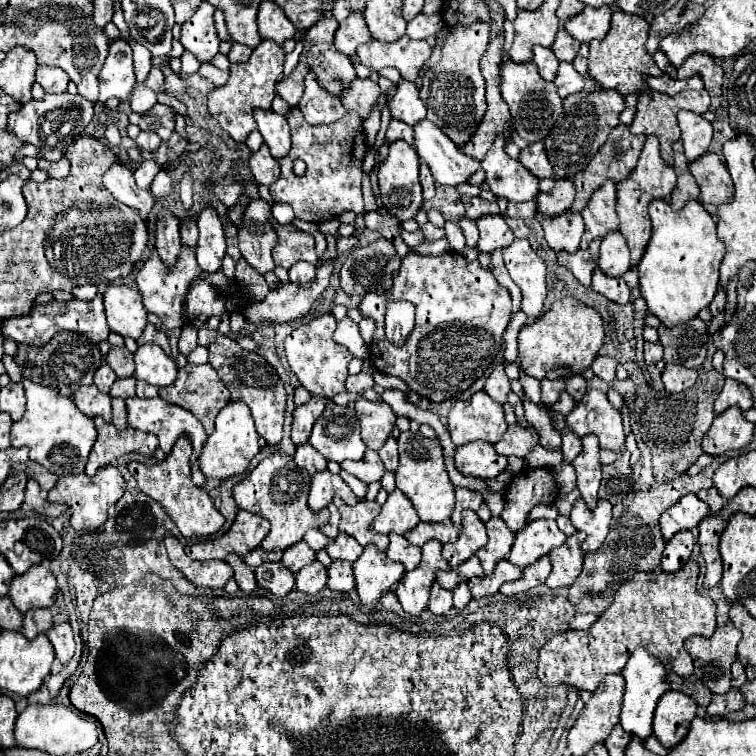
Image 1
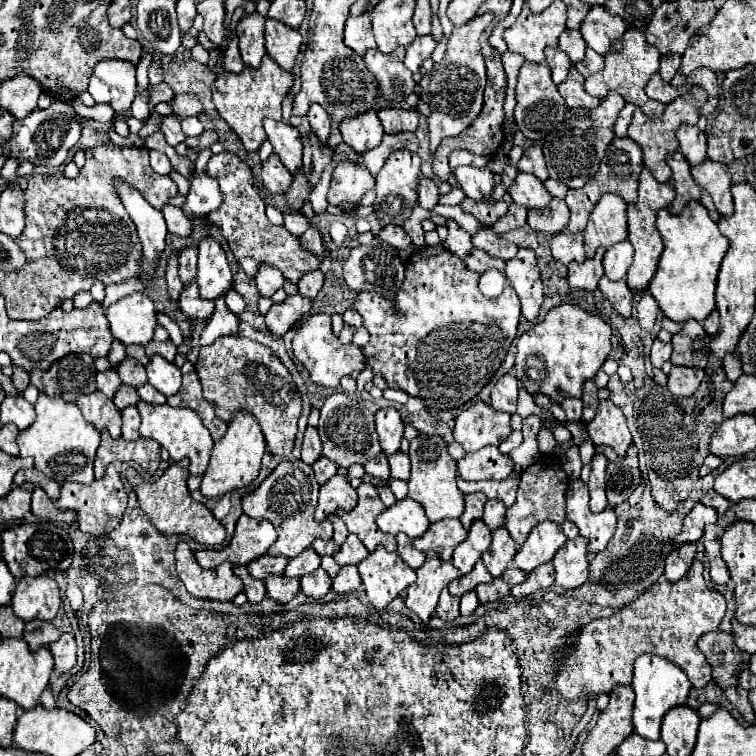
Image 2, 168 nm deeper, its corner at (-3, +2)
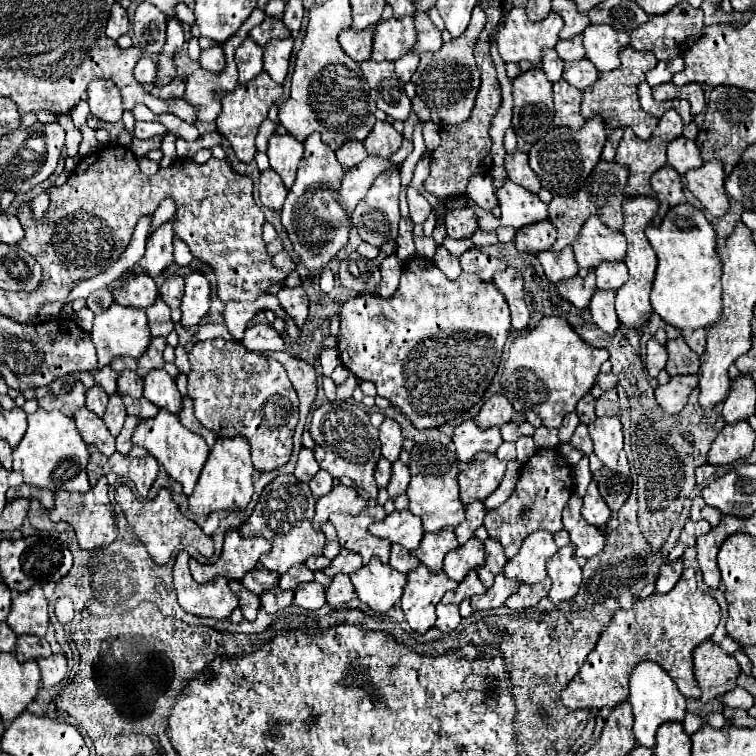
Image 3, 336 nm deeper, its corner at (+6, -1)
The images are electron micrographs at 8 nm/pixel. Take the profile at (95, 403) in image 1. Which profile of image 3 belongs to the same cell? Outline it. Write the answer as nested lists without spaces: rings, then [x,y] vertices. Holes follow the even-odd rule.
[[[84,407],[84,409],[76,411],[74,421],[76,421],[76,427],[78,427],[78,431],[80,431],[86,445],[96,445],[100,449],[100,453],[106,455],[106,457],[116,451],[114,437],[104,427],[104,421],[98,415],[94,415],[92,411],[88,411]]]

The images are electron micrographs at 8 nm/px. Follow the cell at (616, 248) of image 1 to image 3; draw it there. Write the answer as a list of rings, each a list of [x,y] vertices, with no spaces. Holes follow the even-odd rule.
[[[602,263],[596,267],[596,285],[598,289],[618,291],[628,281],[628,269],[624,263]]]

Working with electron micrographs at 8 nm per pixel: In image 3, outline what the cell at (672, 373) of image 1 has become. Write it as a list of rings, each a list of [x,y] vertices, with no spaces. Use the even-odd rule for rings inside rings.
[[[684,375],[684,377],[672,377],[666,385],[656,387],[656,401],[666,413],[680,413],[692,389],[698,385],[698,375]]]

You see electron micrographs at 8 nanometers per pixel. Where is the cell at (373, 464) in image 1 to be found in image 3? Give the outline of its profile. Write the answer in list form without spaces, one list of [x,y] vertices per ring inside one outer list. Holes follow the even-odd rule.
[[[382,457],[382,459],[378,461],[378,465],[376,465],[376,473],[374,473],[378,487],[386,487],[388,481],[390,481],[390,475],[392,475],[392,463],[390,463],[388,459]]]

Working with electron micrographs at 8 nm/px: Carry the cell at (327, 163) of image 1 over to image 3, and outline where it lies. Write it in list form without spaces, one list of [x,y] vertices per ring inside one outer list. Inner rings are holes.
[[[370,155],[364,159],[364,163],[346,171],[344,179],[342,179],[340,193],[338,193],[340,203],[352,213],[354,207],[360,203],[360,199],[364,199],[364,195],[368,193],[376,177],[388,169],[398,169],[398,165]]]

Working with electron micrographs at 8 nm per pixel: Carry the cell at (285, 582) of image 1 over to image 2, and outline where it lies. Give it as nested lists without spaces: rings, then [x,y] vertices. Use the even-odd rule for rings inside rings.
[[[281,574],[281,576],[267,576],[263,582],[265,582],[265,588],[267,588],[267,594],[273,600],[281,602],[281,604],[289,602],[299,592],[299,580],[287,578],[285,574]]]

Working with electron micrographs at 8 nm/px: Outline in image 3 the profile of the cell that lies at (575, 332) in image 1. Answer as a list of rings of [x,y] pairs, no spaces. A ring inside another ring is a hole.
[[[544,317],[530,333],[514,339],[500,379],[502,391],[516,411],[532,409],[540,415],[542,425],[560,427],[564,415],[572,413],[576,403],[592,389],[606,359],[608,351],[586,345],[568,321]]]

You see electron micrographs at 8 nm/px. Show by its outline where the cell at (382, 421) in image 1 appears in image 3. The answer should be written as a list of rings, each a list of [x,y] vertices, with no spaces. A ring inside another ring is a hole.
[[[384,419],[384,423],[380,425],[380,443],[382,443],[382,455],[394,463],[398,461],[398,455],[402,451],[402,431],[400,425],[394,419]]]

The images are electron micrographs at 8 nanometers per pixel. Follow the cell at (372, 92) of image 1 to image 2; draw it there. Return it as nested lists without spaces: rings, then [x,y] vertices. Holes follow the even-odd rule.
[[[375,108],[373,112],[363,112],[361,116],[343,120],[339,124],[339,130],[343,134],[343,142],[349,144],[357,152],[375,148],[377,144],[381,144],[381,138],[385,134]]]

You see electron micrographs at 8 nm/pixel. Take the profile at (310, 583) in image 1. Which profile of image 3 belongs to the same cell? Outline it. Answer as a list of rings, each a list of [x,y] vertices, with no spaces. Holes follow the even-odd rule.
[[[316,581],[302,583],[294,593],[296,593],[294,595],[294,605],[302,607],[302,609],[308,609],[308,611],[320,609],[326,603],[324,587],[320,583],[316,583]]]

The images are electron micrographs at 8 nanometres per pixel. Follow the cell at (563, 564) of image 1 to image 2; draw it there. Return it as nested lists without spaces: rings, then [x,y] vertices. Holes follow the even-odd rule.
[[[577,536],[575,540],[567,540],[553,558],[555,566],[555,584],[561,588],[577,588],[587,582],[587,540]]]

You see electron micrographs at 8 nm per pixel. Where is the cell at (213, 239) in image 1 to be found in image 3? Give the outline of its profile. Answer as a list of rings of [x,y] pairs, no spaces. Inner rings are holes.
[[[192,271],[186,275],[186,287],[184,287],[184,297],[182,297],[182,319],[180,323],[184,327],[194,327],[200,323],[200,319],[206,315],[210,307],[210,285],[208,277]]]

